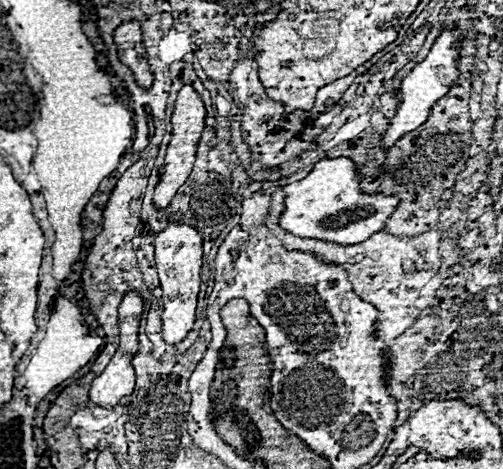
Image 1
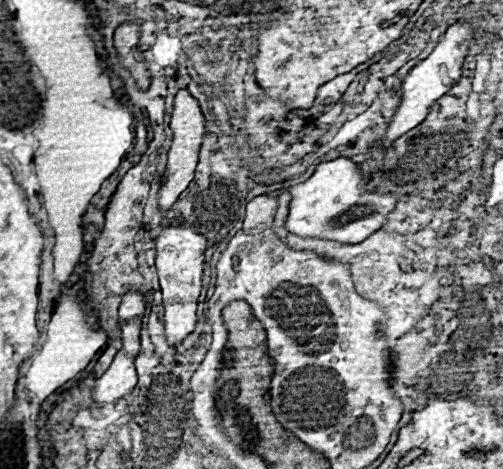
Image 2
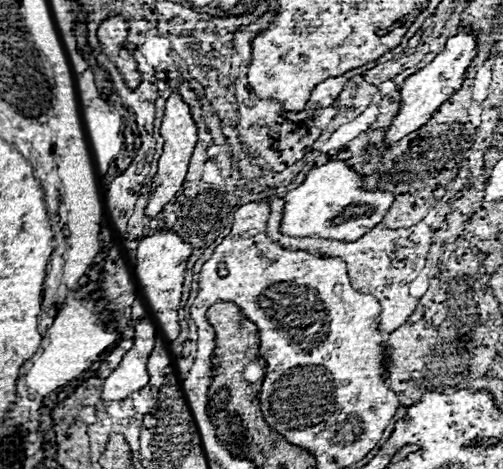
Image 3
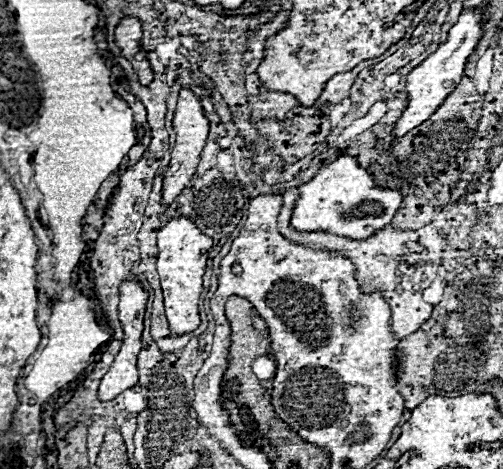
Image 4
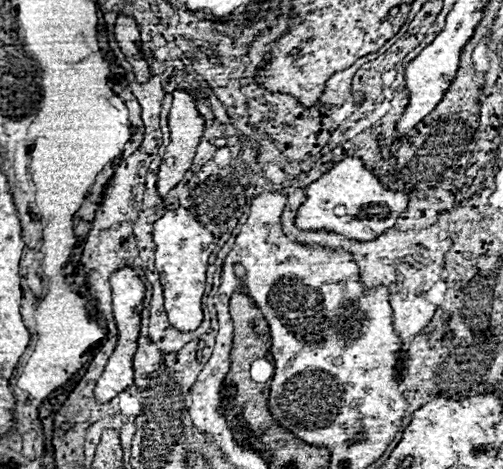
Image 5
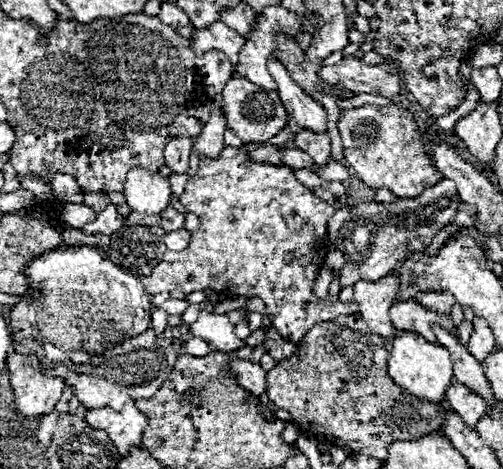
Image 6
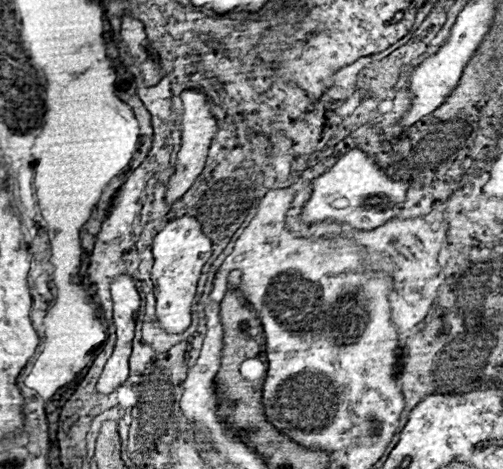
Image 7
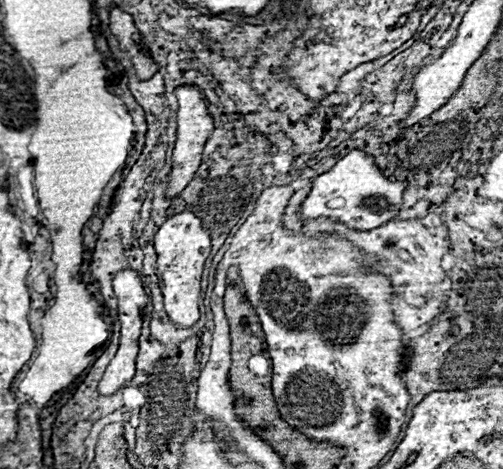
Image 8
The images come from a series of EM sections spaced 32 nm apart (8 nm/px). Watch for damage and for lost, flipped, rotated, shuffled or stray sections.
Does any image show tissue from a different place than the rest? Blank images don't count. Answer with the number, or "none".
6

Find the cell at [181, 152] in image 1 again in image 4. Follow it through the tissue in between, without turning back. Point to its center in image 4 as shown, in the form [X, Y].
[191, 124]

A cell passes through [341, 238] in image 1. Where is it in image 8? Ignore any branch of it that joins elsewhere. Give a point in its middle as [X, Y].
[355, 189]

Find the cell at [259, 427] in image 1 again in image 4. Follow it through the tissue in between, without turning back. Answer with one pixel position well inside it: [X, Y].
[247, 400]

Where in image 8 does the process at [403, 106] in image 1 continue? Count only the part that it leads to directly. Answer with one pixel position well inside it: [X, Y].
[438, 83]

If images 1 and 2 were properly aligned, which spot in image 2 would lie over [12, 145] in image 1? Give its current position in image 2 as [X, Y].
[13, 145]

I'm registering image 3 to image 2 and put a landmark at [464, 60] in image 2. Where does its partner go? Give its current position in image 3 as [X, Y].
[464, 70]

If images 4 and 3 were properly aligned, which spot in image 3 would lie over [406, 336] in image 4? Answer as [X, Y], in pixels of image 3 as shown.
[397, 330]

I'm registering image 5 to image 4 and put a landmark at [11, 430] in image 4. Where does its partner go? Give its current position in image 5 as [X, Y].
[8, 430]

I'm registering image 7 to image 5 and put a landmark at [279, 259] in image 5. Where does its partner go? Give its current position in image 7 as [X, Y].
[278, 257]

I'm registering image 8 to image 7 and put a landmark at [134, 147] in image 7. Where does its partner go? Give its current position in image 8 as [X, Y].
[129, 144]

